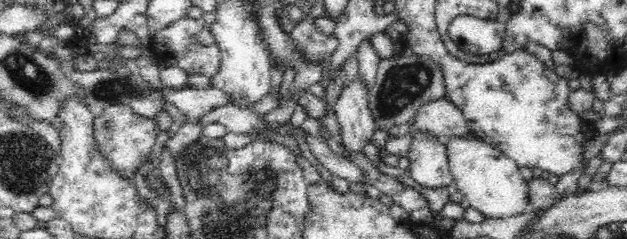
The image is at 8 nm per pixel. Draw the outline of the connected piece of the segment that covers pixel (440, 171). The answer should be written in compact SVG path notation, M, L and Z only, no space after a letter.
M413 118L403 127L403 134L405 133L407 136L410 136L411 143L413 143L408 153L408 158L411 162L408 168L409 175L416 183L419 183L419 185L425 189L438 189L443 187L453 189L454 179L450 173L449 164L447 163L446 144L441 144L431 133L415 132L412 126L414 126Z

